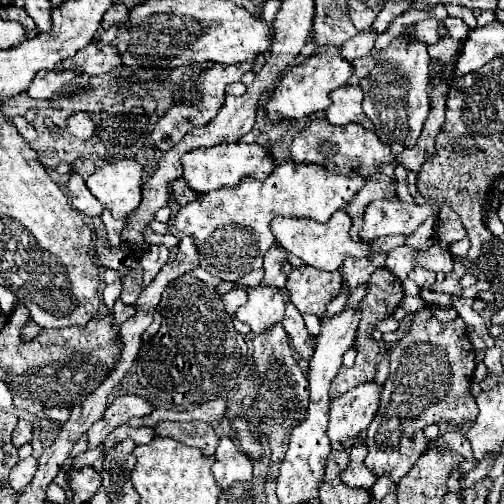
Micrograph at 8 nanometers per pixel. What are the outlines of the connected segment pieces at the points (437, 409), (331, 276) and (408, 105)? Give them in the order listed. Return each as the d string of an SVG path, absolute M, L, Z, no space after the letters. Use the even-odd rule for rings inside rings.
M420 308L414 312L414 318L408 326L408 330L402 334L402 338L388 346L388 360L390 360L390 374L384 382L382 394L380 394L380 408L368 426L366 440L368 440L368 456L364 460L366 468L372 470L376 476L388 474L394 482L400 482L402 476L408 474L408 470L414 466L418 456L426 450L426 436L424 428L428 424L436 424L441 434L454 430L466 434L471 421L476 418L476 402L470 394L470 384L474 378L476 368L476 352L474 346L466 334L466 324L462 318L456 318L452 322L440 322L436 320L428 308Z
M300 266L290 272L288 282L286 282L286 290L290 292L290 302L302 314L314 314L314 316L322 318L328 302L336 296L336 292L340 292L340 272L324 272L324 270L312 268L312 266Z
M402 38L392 40L392 44L378 54L378 64L374 70L360 80L364 90L364 114L372 120L376 134L387 144L416 144L424 120L430 112L430 80L428 80L428 64L430 56L426 52L426 44L404 42Z

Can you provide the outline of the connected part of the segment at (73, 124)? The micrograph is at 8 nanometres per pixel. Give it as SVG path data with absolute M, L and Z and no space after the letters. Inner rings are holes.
M74 112L72 116L68 116L68 130L80 140L88 140L94 136L96 124L88 118L86 112Z

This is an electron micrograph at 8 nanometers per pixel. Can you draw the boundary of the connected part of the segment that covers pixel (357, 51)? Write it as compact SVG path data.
M374 28L370 30L364 30L364 32L358 32L358 36L354 36L352 40L348 40L348 44L342 44L342 56L346 60L356 60L356 58L362 58L362 56L368 56L374 48L374 42L378 38L378 32Z

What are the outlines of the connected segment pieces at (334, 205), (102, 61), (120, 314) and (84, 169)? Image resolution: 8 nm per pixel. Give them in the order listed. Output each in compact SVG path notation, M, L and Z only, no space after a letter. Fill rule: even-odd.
M286 160L284 164L278 164L264 182L246 176L236 188L220 188L188 202L170 220L170 234L174 234L176 238L184 238L186 234L194 236L200 254L200 266L212 276L236 282L244 274L262 268L264 254L270 246L274 246L270 220L276 214L300 218L304 216L316 222L326 222L336 210L346 208L346 204L362 186L366 186L366 182L368 180L358 172L340 176L328 172L318 164L300 164Z
M92 42L92 44L88 44L88 48L76 52L76 56L70 56L68 60L62 62L62 68L74 68L74 66L80 66L82 74L98 76L98 74L108 74L114 68L122 66L122 58L120 58L120 52L114 46L100 50Z
M118 300L118 302L114 304L114 324L116 324L116 326L120 326L124 320L132 318L134 314L136 314L134 306L128 306L128 304L124 304L122 300Z
M78 158L74 164L72 164L72 170L76 168L76 172L86 180L90 174L94 174L94 170L96 170L96 166L94 166L94 162L92 160L86 160L86 158Z

